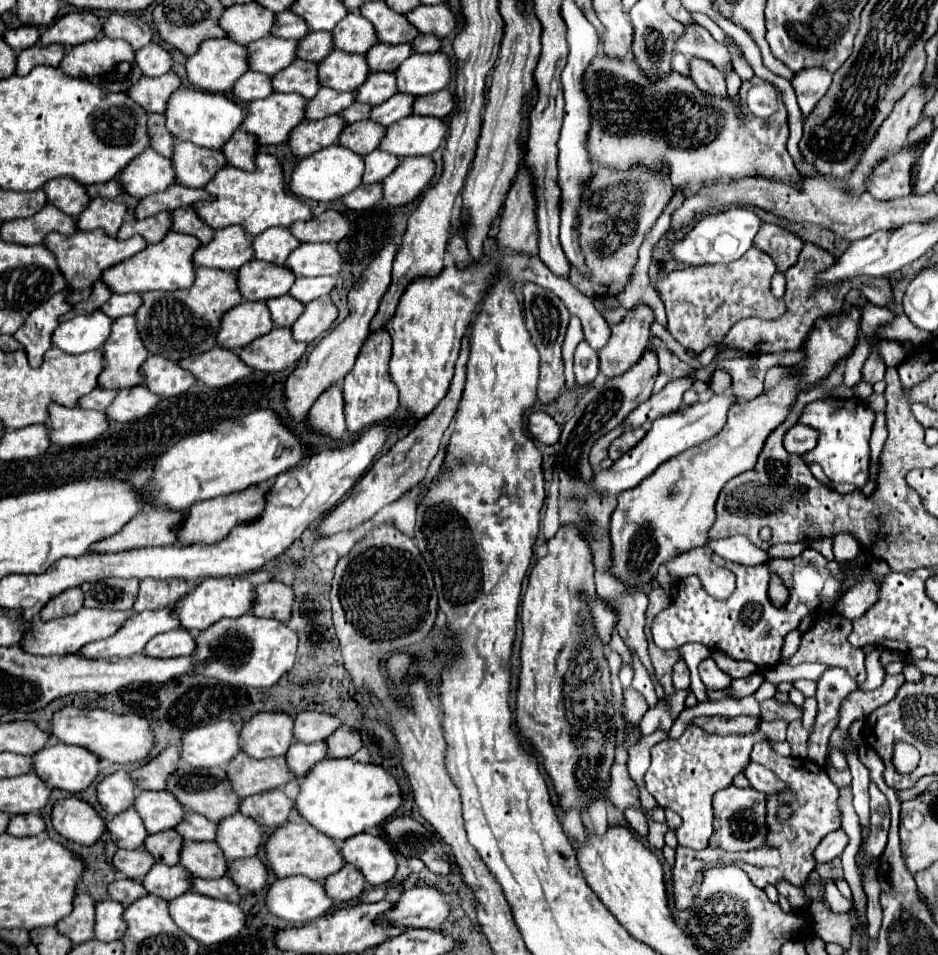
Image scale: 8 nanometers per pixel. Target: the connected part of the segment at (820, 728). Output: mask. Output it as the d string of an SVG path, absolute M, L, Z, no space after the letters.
M829 669L821 679L819 679L819 689L817 689L817 717L813 725L813 733L809 737L809 759L815 763L825 763L827 761L827 747L829 747L829 735L837 725L837 713L841 701L857 689L857 683L853 677L847 675L843 669Z

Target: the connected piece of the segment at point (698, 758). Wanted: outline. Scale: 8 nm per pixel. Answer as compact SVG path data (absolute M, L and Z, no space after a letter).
M771 721L761 723L761 735L707 735L699 727L691 725L677 741L661 741L651 747L651 767L645 773L647 791L655 797L659 807L669 807L681 815L683 823L675 829L679 845L691 849L705 849L707 841L713 833L713 809L711 799L719 789L727 789L735 775L743 771L749 763L749 753L755 741L763 741L765 737L779 741L785 739L787 723Z

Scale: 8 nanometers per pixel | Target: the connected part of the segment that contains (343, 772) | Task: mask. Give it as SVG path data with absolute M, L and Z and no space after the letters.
M323 759L307 771L295 799L297 813L327 837L345 841L389 819L401 805L401 789L391 773L379 765L363 765L351 759Z

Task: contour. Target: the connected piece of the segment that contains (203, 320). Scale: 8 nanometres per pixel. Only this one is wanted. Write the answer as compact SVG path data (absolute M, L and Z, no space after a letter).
M197 267L195 283L177 291L147 291L141 293L143 307L135 313L137 331L151 355L161 355L171 361L179 361L189 355L197 355L215 347L215 335L219 331L219 317L241 303L237 291L235 273L221 269Z

